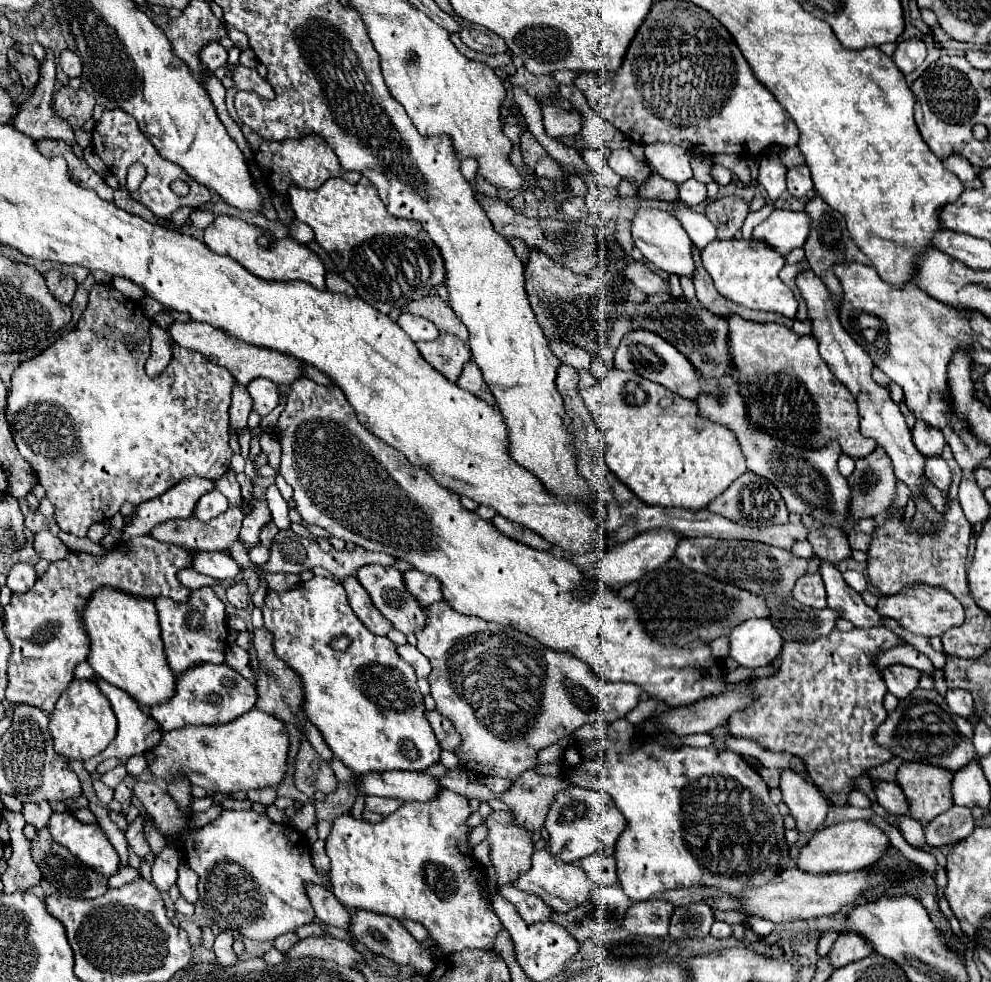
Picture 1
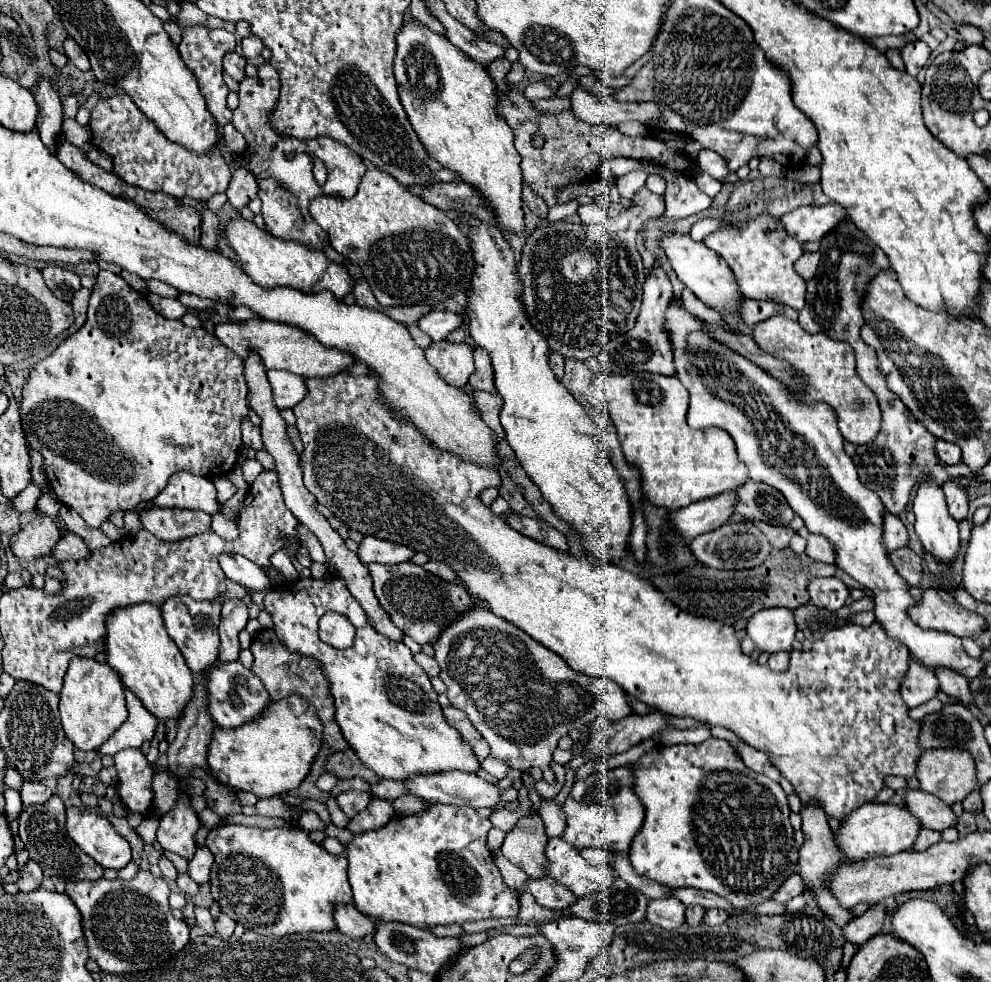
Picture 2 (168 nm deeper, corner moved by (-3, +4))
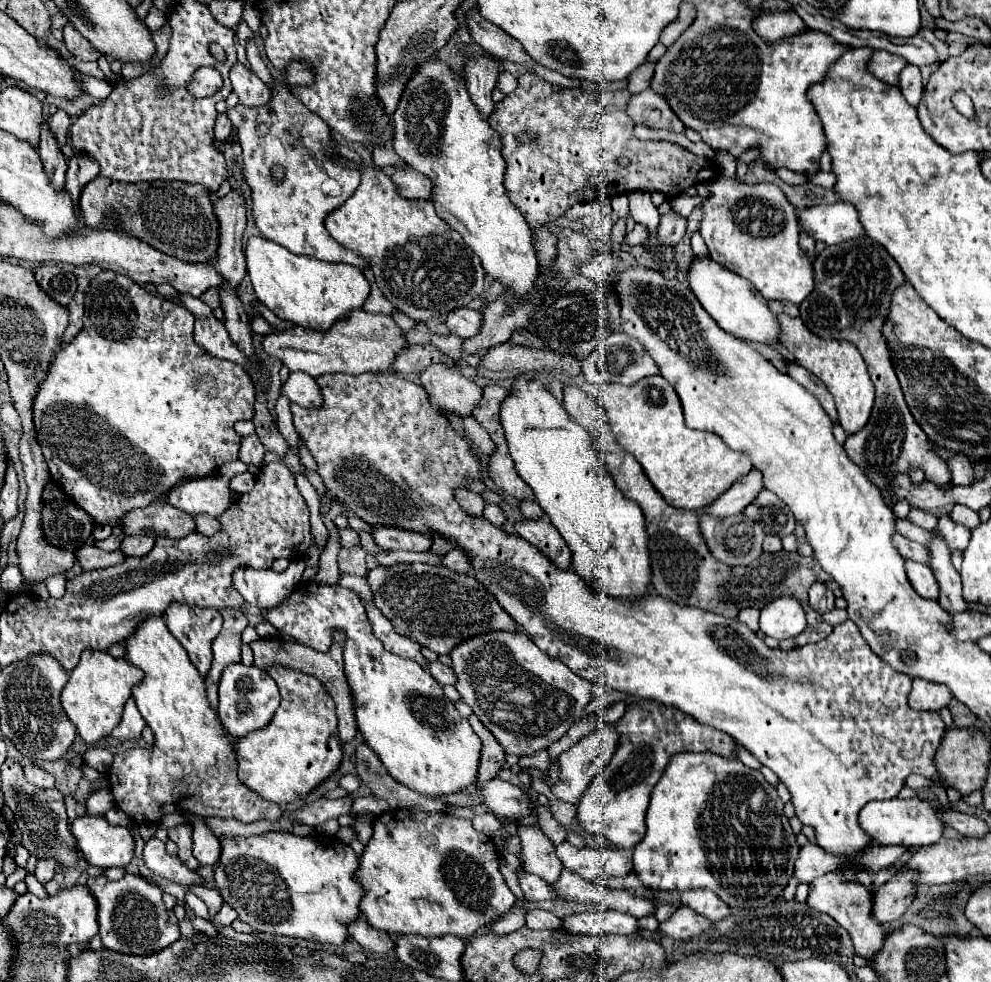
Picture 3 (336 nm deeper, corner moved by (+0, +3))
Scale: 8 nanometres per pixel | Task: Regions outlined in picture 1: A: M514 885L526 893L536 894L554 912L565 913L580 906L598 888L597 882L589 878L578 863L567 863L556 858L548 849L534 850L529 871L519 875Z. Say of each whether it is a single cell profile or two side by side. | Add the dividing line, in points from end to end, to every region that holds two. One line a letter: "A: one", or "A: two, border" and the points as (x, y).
A: one

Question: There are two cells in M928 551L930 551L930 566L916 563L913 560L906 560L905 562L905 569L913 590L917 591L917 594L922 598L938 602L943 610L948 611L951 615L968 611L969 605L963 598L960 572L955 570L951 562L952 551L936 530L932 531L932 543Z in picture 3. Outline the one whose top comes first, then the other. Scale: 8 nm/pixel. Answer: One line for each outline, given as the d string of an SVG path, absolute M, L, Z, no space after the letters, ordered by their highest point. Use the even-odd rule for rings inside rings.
M936 530L932 531L932 543L928 551L930 551L930 568L940 587L939 605L951 615L968 611L969 605L963 598L960 572L955 570L951 562L952 551Z
M906 560L905 569L913 590L917 591L917 594L922 598L938 602L940 587L930 566L916 563L913 560Z

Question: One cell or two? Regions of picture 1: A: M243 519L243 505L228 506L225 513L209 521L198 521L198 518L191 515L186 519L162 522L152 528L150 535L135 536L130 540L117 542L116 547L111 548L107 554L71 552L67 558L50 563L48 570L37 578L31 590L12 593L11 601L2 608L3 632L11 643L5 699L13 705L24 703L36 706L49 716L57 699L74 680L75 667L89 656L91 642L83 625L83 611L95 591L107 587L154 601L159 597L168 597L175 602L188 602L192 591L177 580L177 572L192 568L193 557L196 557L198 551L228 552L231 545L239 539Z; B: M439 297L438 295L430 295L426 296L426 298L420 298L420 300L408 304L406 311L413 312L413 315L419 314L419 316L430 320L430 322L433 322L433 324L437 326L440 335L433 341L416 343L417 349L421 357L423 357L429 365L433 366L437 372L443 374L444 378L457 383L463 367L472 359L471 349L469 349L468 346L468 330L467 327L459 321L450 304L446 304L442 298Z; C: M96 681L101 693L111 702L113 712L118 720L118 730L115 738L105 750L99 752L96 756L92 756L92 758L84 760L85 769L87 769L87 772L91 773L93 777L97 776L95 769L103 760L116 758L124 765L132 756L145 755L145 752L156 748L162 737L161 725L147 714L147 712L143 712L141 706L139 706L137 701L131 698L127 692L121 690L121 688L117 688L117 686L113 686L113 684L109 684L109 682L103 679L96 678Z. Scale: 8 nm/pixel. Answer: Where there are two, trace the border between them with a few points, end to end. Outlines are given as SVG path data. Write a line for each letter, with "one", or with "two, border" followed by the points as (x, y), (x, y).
A: two, border (149, 535), (166, 543), (198, 550)
B: two, border (440, 333), (452, 333), (467, 343)
C: one

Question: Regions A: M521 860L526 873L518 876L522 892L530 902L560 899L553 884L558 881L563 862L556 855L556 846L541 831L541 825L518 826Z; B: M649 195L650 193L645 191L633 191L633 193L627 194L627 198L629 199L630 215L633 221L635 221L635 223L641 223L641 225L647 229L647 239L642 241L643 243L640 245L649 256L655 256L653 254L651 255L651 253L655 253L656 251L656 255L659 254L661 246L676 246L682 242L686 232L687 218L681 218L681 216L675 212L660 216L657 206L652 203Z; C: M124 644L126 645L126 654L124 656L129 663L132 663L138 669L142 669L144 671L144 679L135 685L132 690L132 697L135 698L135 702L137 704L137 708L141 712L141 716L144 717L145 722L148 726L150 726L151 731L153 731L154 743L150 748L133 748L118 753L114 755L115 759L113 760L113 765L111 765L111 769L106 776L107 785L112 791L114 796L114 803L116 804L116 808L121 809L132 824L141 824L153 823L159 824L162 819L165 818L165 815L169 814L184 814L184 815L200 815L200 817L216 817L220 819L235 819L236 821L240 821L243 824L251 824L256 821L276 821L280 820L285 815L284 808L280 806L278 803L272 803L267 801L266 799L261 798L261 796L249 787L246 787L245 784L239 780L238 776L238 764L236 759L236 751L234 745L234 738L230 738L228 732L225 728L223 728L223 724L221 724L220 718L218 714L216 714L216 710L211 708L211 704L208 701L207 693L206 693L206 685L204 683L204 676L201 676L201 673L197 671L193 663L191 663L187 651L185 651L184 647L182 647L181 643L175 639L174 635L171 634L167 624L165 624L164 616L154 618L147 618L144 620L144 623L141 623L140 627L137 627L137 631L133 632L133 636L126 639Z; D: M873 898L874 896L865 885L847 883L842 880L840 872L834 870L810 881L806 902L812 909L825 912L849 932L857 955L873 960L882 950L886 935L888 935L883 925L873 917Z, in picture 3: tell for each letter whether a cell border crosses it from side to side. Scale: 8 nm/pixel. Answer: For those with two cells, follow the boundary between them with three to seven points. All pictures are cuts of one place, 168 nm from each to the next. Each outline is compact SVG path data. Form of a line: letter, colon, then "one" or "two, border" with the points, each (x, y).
A: two, border (526, 873), (536, 874), (552, 884)
B: two, border (660, 216), (655, 236), (655, 240), (660, 246)
C: one
D: one

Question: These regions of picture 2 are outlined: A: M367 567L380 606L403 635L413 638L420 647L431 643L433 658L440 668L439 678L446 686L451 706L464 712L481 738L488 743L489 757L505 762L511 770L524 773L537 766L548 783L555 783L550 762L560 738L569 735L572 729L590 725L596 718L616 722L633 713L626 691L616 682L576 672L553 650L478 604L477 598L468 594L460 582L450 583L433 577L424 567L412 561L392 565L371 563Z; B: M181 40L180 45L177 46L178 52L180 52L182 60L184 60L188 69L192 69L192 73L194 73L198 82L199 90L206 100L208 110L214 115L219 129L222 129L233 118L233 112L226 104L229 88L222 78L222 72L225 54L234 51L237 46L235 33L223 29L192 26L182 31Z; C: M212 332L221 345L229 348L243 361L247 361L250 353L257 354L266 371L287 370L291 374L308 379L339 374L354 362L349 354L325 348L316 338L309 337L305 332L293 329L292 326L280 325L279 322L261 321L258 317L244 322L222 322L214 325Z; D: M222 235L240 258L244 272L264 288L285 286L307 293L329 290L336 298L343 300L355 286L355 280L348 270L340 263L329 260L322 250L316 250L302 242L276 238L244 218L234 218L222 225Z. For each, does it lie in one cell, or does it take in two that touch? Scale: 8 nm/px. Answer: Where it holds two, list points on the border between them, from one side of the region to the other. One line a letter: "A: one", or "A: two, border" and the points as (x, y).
A: two, border (477, 604), (466, 608), (447, 624), (431, 643)
B: one
C: one
D: one

